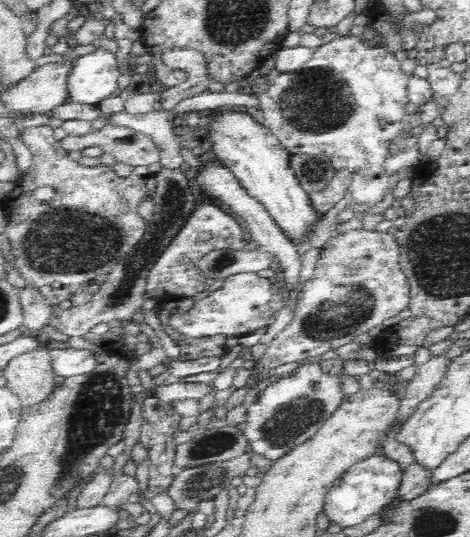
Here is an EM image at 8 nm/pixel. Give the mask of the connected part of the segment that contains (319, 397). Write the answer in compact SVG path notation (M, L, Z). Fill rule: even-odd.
M307 363L301 365L300 367L298 367L298 369L296 369L296 371L288 374L286 377L284 376L278 381L265 387L264 390L261 391L258 399L247 409L246 419L244 422L244 425L246 425L246 427L242 432L244 434L244 437L248 440L248 450L254 453L254 455L266 457L268 461L272 461L272 463L274 463L281 457L284 457L290 450L293 450L294 447L300 445L301 443L304 443L309 437L312 437L312 435L314 435L316 431L318 431L322 427L324 421L326 421L326 419L328 419L328 417L330 417L330 415L332 415L332 413L334 413L334 411L338 409L338 406L340 405L340 402L344 397L344 395L342 395L340 391L340 383L342 383L341 375L338 375L338 377L336 377L334 375L324 373L319 364Z

